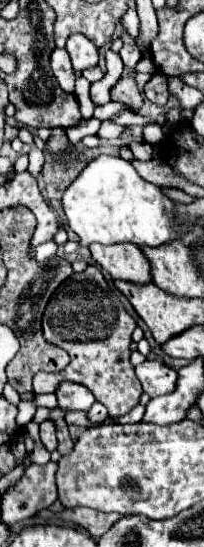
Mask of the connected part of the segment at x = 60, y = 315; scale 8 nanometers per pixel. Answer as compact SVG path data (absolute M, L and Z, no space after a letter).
M87 266L81 274L71 274L71 278L55 290L43 312L43 336L47 342L67 350L71 362L61 372L37 372L33 378L33 392L55 392L59 382L73 380L87 386L111 416L127 414L143 392L135 368L129 362L129 344L135 326L133 316L123 308L97 266Z

